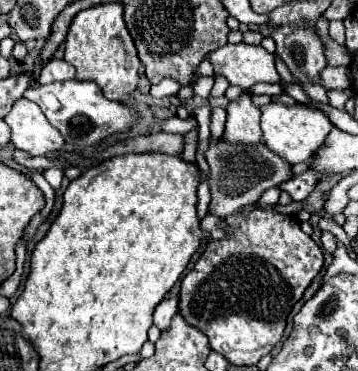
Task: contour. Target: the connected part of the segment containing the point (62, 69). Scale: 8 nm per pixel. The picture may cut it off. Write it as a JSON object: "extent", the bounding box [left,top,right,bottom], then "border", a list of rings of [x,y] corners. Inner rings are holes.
{"extent":[37,59,75,85],"border":[[[49,59],[39,77],[37,77],[37,83],[45,85],[45,83],[53,83],[53,81],[65,81],[65,79],[75,79],[75,67],[69,65],[65,59]]]}

